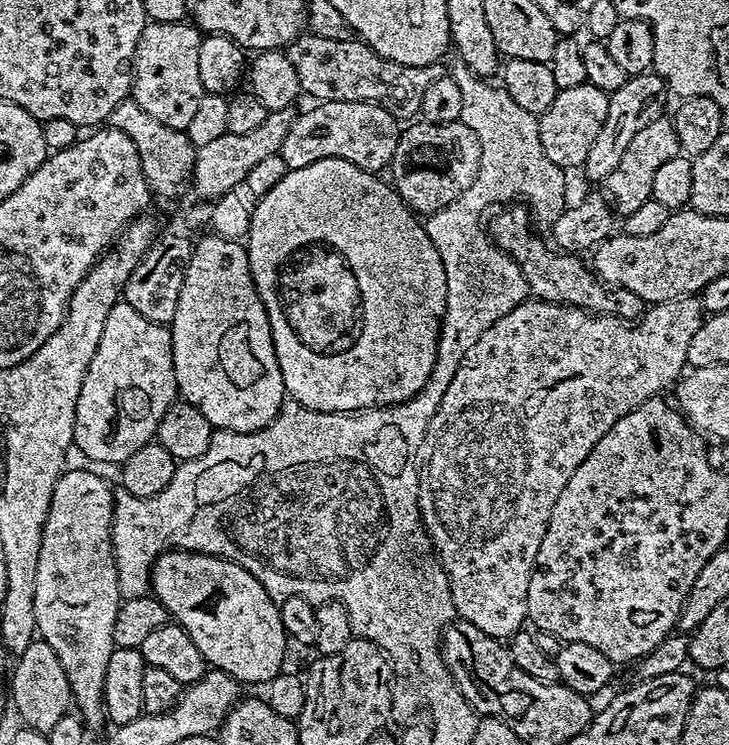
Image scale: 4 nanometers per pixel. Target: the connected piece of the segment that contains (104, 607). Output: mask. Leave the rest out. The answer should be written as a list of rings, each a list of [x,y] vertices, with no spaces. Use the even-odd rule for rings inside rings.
[[[76,468],[65,471],[52,495],[50,510],[46,518],[46,526],[42,534],[42,550],[38,554],[38,578],[36,579],[36,593],[32,603],[34,621],[40,627],[39,635],[58,654],[62,662],[62,670],[66,670],[66,678],[70,682],[70,690],[75,707],[80,707],[79,715],[82,717],[85,725],[105,723],[106,711],[104,708],[104,683],[106,682],[106,662],[111,661],[112,649],[114,647],[112,639],[114,638],[114,618],[118,614],[122,597],[120,594],[120,583],[118,582],[118,570],[116,569],[116,555],[112,552],[112,506],[114,503],[114,488],[111,488],[102,477],[96,472],[87,472],[84,468]]]

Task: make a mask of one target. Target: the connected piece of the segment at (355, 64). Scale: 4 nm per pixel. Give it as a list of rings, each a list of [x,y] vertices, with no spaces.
[[[305,31],[288,43],[286,51],[290,63],[298,73],[301,93],[308,95],[309,92],[314,98],[313,101],[380,104],[400,122],[411,121],[414,114],[419,113],[426,86],[430,86],[434,78],[442,78],[446,74],[446,68],[443,68],[443,63],[440,62],[421,68],[396,64],[384,56],[379,56],[359,38],[318,38],[318,34]]]

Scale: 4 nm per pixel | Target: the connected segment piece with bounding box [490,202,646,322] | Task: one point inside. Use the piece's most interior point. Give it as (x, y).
(553, 275)

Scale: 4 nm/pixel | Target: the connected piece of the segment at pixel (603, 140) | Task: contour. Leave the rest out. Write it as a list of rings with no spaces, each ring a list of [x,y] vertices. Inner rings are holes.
[[[649,70],[641,76],[628,77],[626,83],[609,95],[606,122],[602,122],[602,130],[598,133],[590,154],[586,154],[582,172],[596,182],[602,182],[607,176],[614,174],[614,170],[618,170],[618,162],[622,162],[622,154],[626,154],[626,146],[634,142],[634,134],[638,134],[642,126],[662,115],[667,100],[670,100],[670,93],[664,80],[655,71]]]

